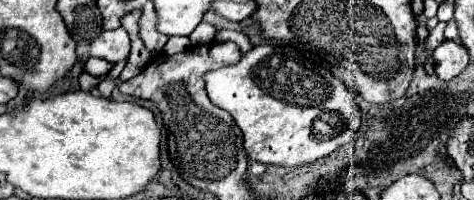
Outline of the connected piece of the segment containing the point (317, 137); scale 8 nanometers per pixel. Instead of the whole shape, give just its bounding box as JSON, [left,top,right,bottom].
[205,45,361,165]

